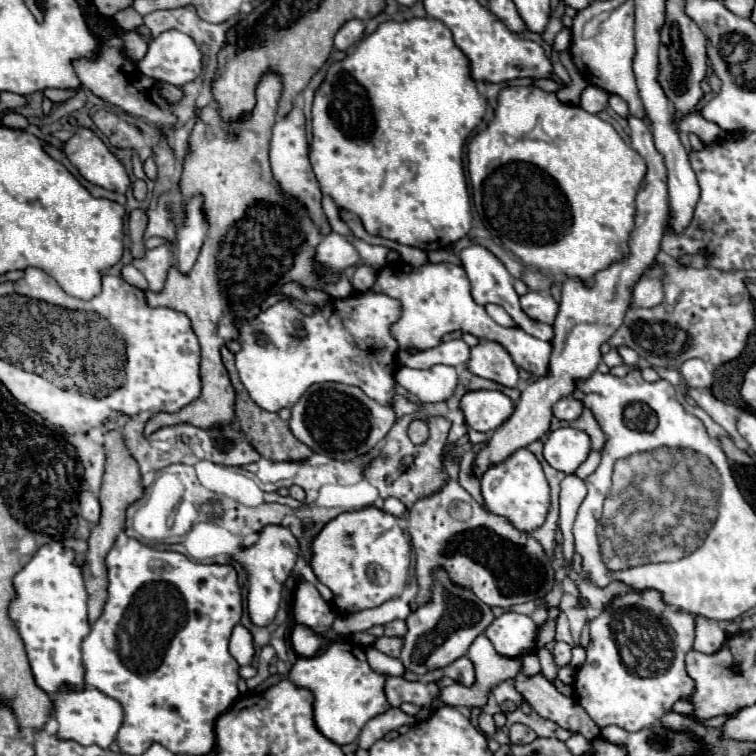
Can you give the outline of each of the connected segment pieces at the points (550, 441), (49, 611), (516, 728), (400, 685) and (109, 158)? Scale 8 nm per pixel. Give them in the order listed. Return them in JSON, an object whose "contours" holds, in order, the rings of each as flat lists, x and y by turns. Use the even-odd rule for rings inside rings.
{"contours":[[[558,428,550,432,544,442,546,462,564,474,574,474,574,470,588,458,588,452,590,436,578,428]],[[48,542,44,544,34,558,24,566,22,572,14,578,14,600,10,604,10,620,14,622,24,646,26,654,36,678,36,684,54,694,62,684,68,684,74,690,84,686,84,664,82,664,82,640,90,634,90,624,86,616,86,586,82,578,82,568,76,564,76,554,70,548,64,548,62,542]],[[512,724,508,736,510,736,512,744,530,744,530,742,534,742,538,738,536,732,532,728,524,726,524,724]],[[388,678,386,682,386,696,392,706,400,706,404,702,412,702,422,708,418,712,418,720,430,716,432,712,432,702,438,696,438,686,436,682,410,682,406,678]],[[78,128,64,144,64,154,88,182,120,194,130,188,130,176,124,164,90,128]]]}

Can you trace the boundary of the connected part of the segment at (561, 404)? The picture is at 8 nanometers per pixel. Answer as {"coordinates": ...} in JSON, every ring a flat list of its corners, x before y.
{"coordinates":[[566,396,566,398,562,398,562,400,558,400,558,402,554,404,552,412,554,412,554,416,556,416,558,420,572,422,572,420,576,420,576,418,580,416,582,408,584,408,584,406,582,406,580,400,576,400,576,398,572,398,572,396]]}

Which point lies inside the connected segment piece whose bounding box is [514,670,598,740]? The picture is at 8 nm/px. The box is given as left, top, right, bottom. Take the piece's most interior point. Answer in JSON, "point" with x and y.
{"point":[539,693]}

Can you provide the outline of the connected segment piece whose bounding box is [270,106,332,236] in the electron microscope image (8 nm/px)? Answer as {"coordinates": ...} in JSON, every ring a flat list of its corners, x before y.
{"coordinates":[[300,106,292,108,290,114,282,120,276,122,274,132,272,132,272,144,270,144,270,154,272,154,272,174,282,192,288,196,294,196,296,200,302,200,306,204,306,210,310,212,310,218,318,228,322,228,322,236,328,236,332,232,330,222,322,210,322,192,318,186,318,180,310,168,308,162,308,140,306,140,306,118]]}

